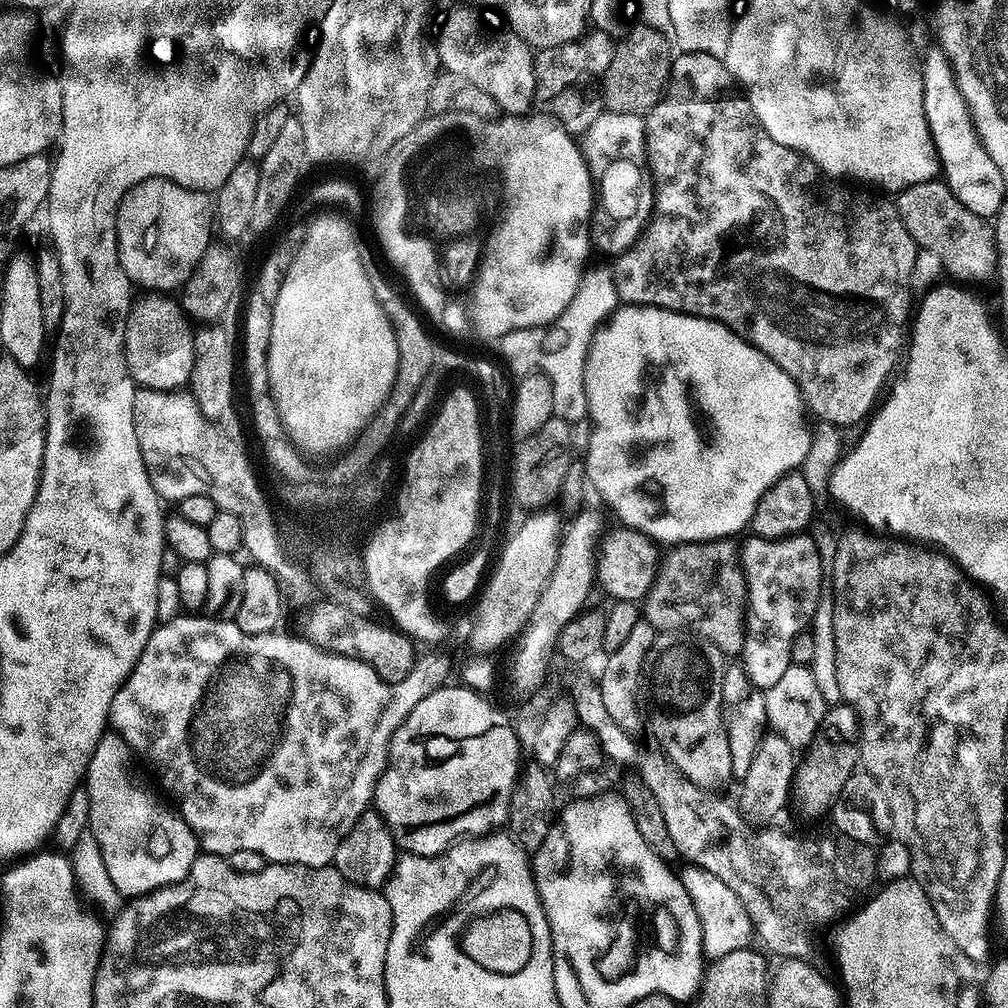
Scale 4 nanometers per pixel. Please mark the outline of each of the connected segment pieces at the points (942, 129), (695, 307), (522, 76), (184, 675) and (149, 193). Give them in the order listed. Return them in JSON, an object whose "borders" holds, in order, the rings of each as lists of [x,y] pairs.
{"borders":[[[[936,46],[936,48],[929,50],[924,64],[922,60],[922,75],[924,77],[924,113],[926,114],[930,138],[936,147],[936,156],[940,159],[942,179],[954,194],[954,198],[958,198],[958,202],[966,210],[970,210],[974,215],[981,218],[991,218],[995,216],[1001,201],[1006,198],[1006,192],[1004,192],[1006,181],[1002,178],[1002,174],[998,174],[998,166],[994,166],[994,158],[990,158],[990,154],[986,154],[986,146],[982,146],[980,136],[972,124],[970,110],[956,85],[956,79],[952,73],[952,64],[948,61],[943,47]]],[[[680,52],[673,59],[668,87],[665,88],[659,102],[644,116],[646,168],[651,175],[652,172],[656,175],[654,207],[640,235],[637,236],[636,243],[627,248],[621,256],[615,257],[611,265],[616,295],[624,304],[645,304],[651,308],[665,308],[722,322],[727,328],[734,330],[734,334],[762,350],[766,358],[782,366],[786,374],[790,374],[801,398],[804,399],[805,409],[811,415],[813,412],[817,421],[833,426],[854,424],[860,419],[863,421],[873,409],[872,402],[880,386],[887,380],[896,358],[899,354],[901,357],[902,347],[906,342],[906,329],[909,327],[910,313],[914,308],[914,289],[911,282],[914,258],[918,251],[916,243],[914,238],[910,238],[910,230],[902,226],[896,205],[891,199],[852,197],[843,188],[843,183],[825,176],[820,167],[806,159],[801,152],[778,146],[778,142],[774,142],[774,138],[770,138],[770,134],[762,130],[747,95],[741,94],[735,87],[728,88],[728,84],[732,83],[732,76],[719,56],[701,52]]],[[[491,6],[485,8],[453,7],[439,25],[440,37],[434,43],[443,71],[453,72],[486,90],[509,117],[531,113],[536,100],[536,57],[533,49],[507,27],[503,15]]],[[[181,614],[174,617],[173,620],[157,623],[150,634],[150,638],[146,642],[146,646],[142,650],[142,654],[138,658],[138,662],[134,666],[134,670],[126,678],[126,682],[120,687],[118,694],[114,694],[114,702],[108,711],[110,728],[111,731],[117,732],[118,735],[132,747],[133,753],[135,753],[143,763],[145,760],[145,762],[156,771],[156,776],[160,779],[161,786],[176,799],[174,804],[180,813],[180,817],[190,826],[190,830],[196,836],[197,845],[199,845],[205,853],[227,858],[230,854],[234,854],[238,850],[250,850],[254,854],[262,854],[262,858],[266,858],[269,864],[305,864],[311,868],[327,868],[335,861],[338,846],[342,840],[346,838],[348,832],[364,817],[364,813],[373,807],[376,798],[376,787],[380,781],[380,776],[383,775],[388,766],[388,751],[390,750],[390,742],[394,738],[394,732],[398,730],[398,726],[402,726],[402,722],[408,717],[410,710],[414,710],[414,706],[418,706],[418,702],[422,702],[428,694],[434,694],[434,690],[445,687],[445,685],[449,683],[448,664],[436,653],[439,651],[428,650],[425,651],[428,652],[425,656],[423,653],[423,655],[417,659],[416,665],[412,667],[410,674],[406,674],[406,678],[389,682],[381,678],[366,662],[355,660],[349,656],[339,656],[333,652],[328,652],[324,648],[314,646],[309,643],[308,640],[299,638],[298,636],[297,638],[294,636],[283,636],[282,633],[283,631],[277,630],[274,632],[267,632],[266,634],[246,634],[242,630],[238,630],[235,619],[217,618],[207,614]]],[[[144,180],[135,184],[124,195],[116,210],[116,253],[120,259],[122,270],[133,285],[144,287],[156,294],[171,293],[171,288],[183,289],[192,271],[195,270],[205,249],[210,246],[210,232],[214,230],[214,208],[209,197],[203,192],[195,192],[192,188],[183,188],[173,180]]]]}

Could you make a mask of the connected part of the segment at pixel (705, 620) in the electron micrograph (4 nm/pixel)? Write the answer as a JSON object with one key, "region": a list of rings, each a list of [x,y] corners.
{"region":[[[725,538],[723,540],[699,540],[693,544],[678,544],[669,547],[663,553],[660,565],[656,569],[656,576],[653,578],[647,596],[642,601],[642,616],[650,626],[655,628],[656,632],[694,632],[698,636],[703,636],[705,640],[714,642],[714,646],[718,646],[726,654],[739,654],[744,648],[744,617],[747,606],[748,587],[746,586],[744,570],[740,566],[740,553],[738,551],[737,541],[732,538]]]}

